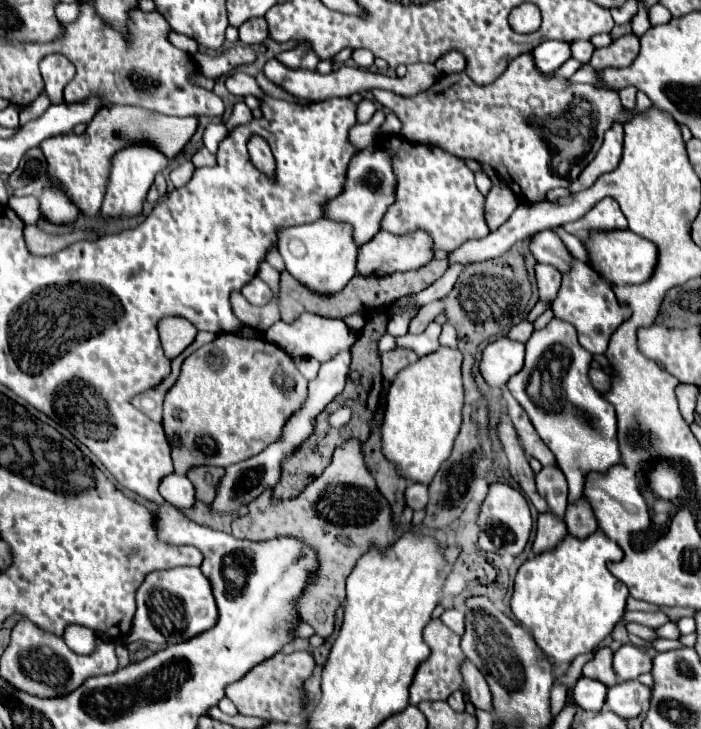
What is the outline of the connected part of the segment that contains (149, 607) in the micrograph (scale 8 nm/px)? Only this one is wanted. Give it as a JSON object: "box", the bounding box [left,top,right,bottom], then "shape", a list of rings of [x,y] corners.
{"box":[126,566,218,644],"shape":[[[176,566],[150,572],[136,592],[136,604],[138,610],[126,642],[144,640],[156,644],[176,644],[212,628],[218,620],[210,582],[200,568],[194,566]]]}

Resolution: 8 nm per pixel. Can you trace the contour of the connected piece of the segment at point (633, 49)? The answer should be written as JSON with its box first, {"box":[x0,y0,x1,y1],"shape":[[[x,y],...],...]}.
{"box":[588,34,640,70],"shape":[[[626,34],[616,38],[610,46],[598,48],[588,66],[604,70],[604,68],[624,68],[636,60],[640,52],[640,38],[636,34]]]}

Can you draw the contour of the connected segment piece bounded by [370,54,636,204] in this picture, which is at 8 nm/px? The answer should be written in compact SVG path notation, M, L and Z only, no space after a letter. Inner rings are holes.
M522 54L516 60L510 62L506 72L496 80L496 84L488 86L476 86L466 72L452 74L452 76L440 76L436 84L412 98L398 96L394 92L372 88L370 90L374 100L394 112L400 122L402 130L400 134L416 144L434 144L442 150L460 156L470 158L480 164L492 166L498 174L500 168L506 168L506 182L526 202L544 202L546 194L554 188L568 188L574 178L582 172L582 168L594 158L596 150L600 148L604 134L612 124L620 122L626 124L636 114L634 110L626 110L620 104L618 92L598 92L590 84L574 84L570 86L564 78L554 78L554 74L540 74L532 62L530 54ZM578 102L590 102L594 112L594 140L590 150L580 156L572 168L566 174L552 172L552 156L554 148L544 138L542 122L544 120L556 120L560 114L570 112L572 104Z

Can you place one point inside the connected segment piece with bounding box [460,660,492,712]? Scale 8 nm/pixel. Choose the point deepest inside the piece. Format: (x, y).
(473, 680)

